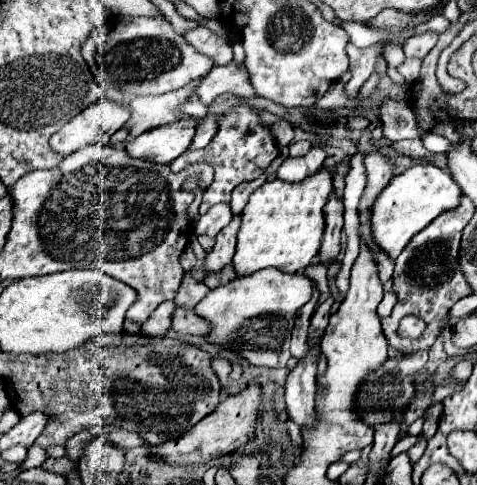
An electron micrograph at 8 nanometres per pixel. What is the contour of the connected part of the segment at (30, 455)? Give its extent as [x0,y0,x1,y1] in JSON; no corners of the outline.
[21,445,47,469]

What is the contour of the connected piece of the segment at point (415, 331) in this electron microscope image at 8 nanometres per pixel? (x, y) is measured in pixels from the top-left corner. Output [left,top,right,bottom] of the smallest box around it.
[396,315,425,339]

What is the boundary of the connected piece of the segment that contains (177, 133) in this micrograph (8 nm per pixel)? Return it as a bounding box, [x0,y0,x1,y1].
[125,121,195,163]

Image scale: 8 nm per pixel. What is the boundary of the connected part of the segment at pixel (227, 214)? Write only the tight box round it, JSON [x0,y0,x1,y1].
[195,205,231,237]

